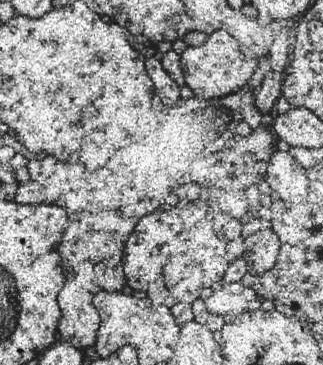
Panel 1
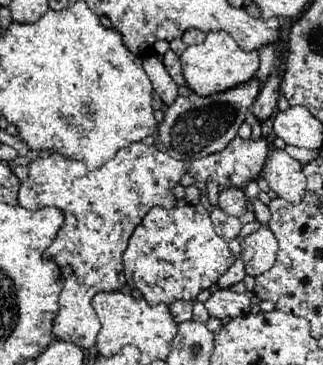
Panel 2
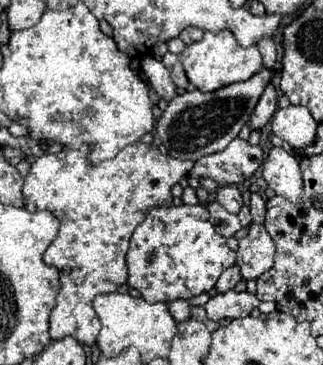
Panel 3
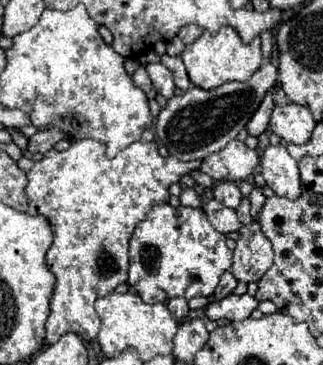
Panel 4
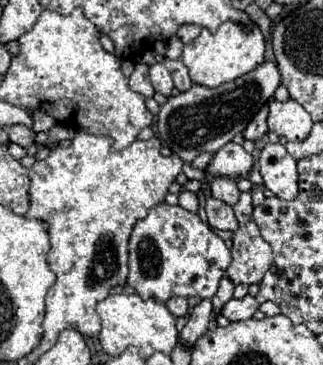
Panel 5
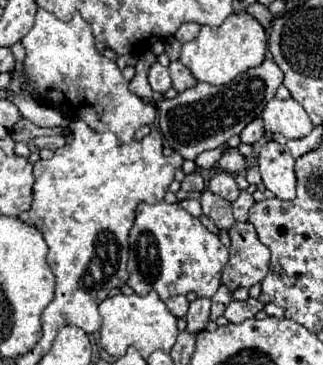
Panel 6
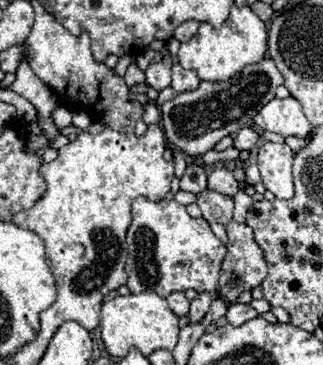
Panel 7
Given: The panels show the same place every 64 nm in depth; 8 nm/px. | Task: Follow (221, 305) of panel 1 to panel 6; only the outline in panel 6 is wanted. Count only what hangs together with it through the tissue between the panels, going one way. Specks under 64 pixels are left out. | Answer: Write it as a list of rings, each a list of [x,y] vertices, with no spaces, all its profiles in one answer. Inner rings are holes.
[[[248,298],[248,300],[244,300],[244,302],[232,300],[232,302],[226,306],[224,316],[228,318],[228,322],[238,324],[238,322],[244,322],[244,320],[248,320],[248,318],[254,318],[254,314],[260,312],[262,308],[264,308],[264,304],[262,304],[260,300],[256,300],[256,298]]]

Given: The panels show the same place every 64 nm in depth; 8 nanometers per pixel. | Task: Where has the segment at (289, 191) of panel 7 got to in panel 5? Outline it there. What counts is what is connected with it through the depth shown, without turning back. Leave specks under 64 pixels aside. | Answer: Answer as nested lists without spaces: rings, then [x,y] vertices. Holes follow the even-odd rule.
[[[266,144],[260,152],[258,166],[264,186],[270,188],[278,198],[294,200],[298,196],[296,160],[288,154],[284,144]]]

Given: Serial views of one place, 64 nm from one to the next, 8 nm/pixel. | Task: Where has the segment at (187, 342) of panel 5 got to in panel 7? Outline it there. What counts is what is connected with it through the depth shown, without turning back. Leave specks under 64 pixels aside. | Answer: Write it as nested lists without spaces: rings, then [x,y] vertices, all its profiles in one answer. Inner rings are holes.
[[[200,292],[200,294],[192,300],[190,312],[188,312],[190,324],[196,324],[196,322],[200,322],[200,320],[206,316],[206,312],[208,312],[208,308],[210,308],[210,302],[212,302],[212,296],[210,296],[208,292]]]

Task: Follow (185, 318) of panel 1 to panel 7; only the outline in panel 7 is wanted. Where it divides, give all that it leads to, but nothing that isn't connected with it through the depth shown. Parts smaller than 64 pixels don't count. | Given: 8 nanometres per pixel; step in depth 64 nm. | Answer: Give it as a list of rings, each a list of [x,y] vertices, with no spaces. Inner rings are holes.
[[[172,292],[166,300],[168,300],[168,304],[170,304],[170,308],[172,308],[172,312],[176,316],[186,316],[188,314],[190,302],[188,302],[188,298],[182,292]]]

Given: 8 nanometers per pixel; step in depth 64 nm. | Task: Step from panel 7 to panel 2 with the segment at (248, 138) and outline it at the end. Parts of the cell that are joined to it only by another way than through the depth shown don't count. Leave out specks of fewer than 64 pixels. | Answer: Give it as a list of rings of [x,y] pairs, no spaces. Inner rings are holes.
[[[272,74],[260,88],[260,94],[256,96],[256,102],[252,104],[252,114],[260,120],[270,118],[276,112],[278,106],[278,98],[280,98],[280,84],[278,84],[278,76]]]

